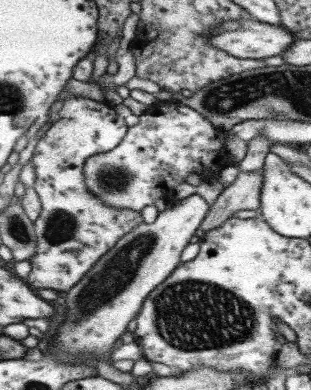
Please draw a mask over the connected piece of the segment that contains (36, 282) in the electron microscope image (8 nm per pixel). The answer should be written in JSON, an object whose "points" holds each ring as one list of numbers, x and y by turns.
{"points":[[69,96,58,112,62,119,52,123,52,127,37,141,32,164,36,181,34,189,41,202,41,212,34,222,36,232,36,253,30,259,32,270,25,282,34,290,54,289,56,292,70,291,92,269,92,266,132,229,143,223,140,213,131,210,116,210,93,197,84,183,84,162,97,153,106,153,118,146,127,133,125,119,114,110,114,105,93,101,83,96]]}

